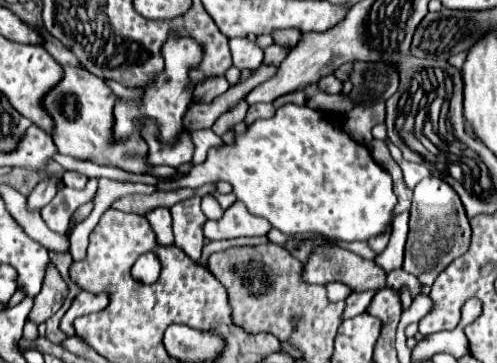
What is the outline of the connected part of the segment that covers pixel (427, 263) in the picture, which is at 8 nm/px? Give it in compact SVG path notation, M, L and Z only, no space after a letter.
M426 177L414 187L414 199L410 209L410 233L406 241L404 271L418 277L420 283L432 285L438 273L458 255L468 249L470 225L464 213L464 205L456 191L438 177Z

